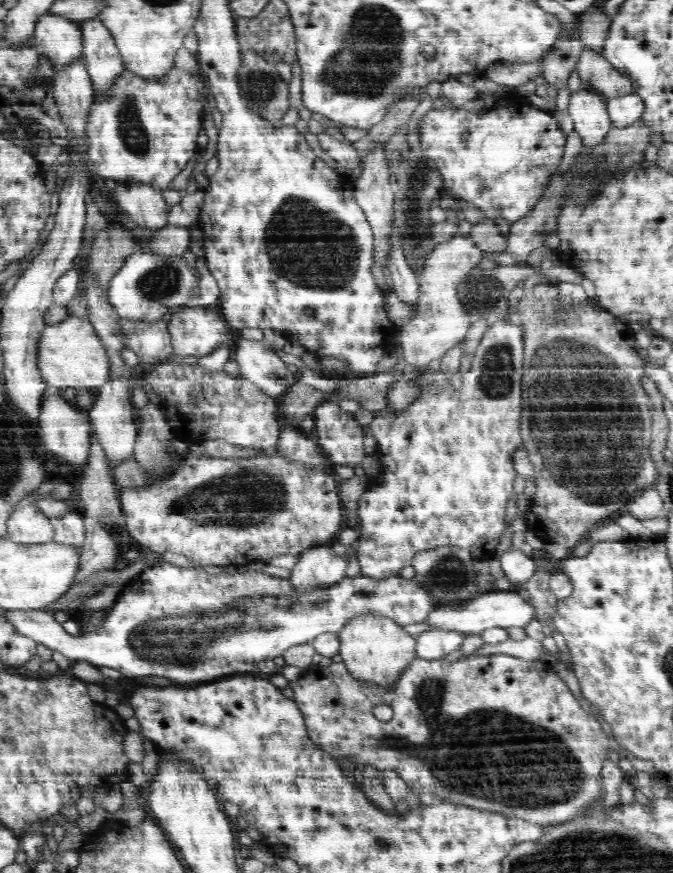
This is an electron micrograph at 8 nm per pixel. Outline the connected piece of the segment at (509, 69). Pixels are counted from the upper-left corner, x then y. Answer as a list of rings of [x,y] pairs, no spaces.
[[[542,58],[530,64],[500,63],[490,65],[488,70],[482,73],[491,81],[504,88],[516,89],[528,83],[534,78],[540,77],[543,70]]]

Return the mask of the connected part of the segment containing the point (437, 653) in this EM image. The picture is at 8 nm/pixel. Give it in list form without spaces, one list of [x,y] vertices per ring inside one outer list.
[[[429,629],[416,638],[415,653],[425,660],[439,660],[454,653],[464,642],[464,634],[458,631]]]

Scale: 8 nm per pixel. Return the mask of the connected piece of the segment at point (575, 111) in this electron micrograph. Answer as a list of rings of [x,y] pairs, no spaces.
[[[582,85],[576,94],[570,96],[569,102],[568,112],[582,139],[582,146],[588,149],[598,146],[613,128],[606,97]]]

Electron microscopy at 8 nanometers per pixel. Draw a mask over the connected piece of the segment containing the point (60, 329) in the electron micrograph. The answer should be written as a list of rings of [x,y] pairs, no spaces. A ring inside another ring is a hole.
[[[68,316],[62,322],[47,325],[38,342],[38,368],[50,390],[70,387],[98,391],[110,380],[112,363],[106,347],[88,317]]]

